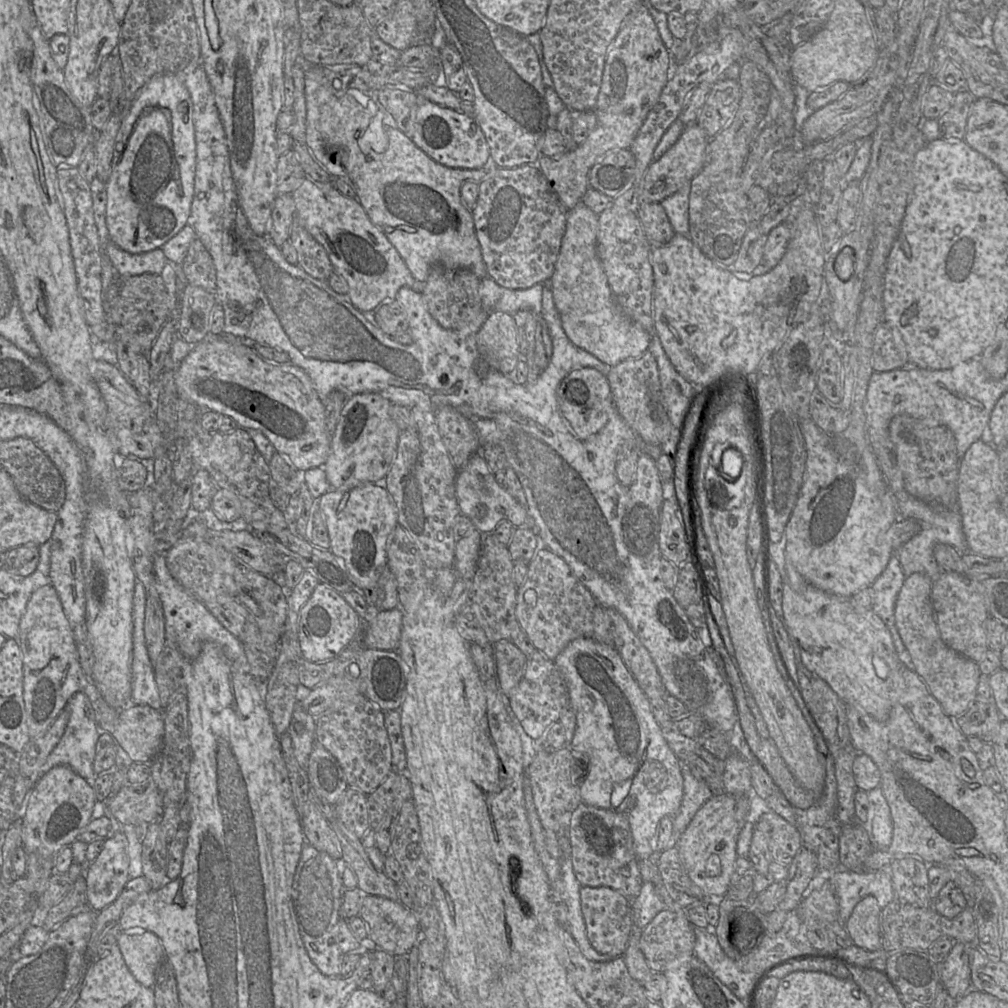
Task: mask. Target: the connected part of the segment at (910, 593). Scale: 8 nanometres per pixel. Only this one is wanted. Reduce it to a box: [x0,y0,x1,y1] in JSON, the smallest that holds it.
[895,573,978,719]

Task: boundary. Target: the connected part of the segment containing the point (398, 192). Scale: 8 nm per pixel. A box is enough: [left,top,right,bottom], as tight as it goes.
[305,66,495,283]

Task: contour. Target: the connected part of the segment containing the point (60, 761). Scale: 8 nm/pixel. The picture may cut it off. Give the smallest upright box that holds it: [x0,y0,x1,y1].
[40,692,102,782]

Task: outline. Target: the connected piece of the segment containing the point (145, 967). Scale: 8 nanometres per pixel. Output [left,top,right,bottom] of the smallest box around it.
[117,929,166,988]

